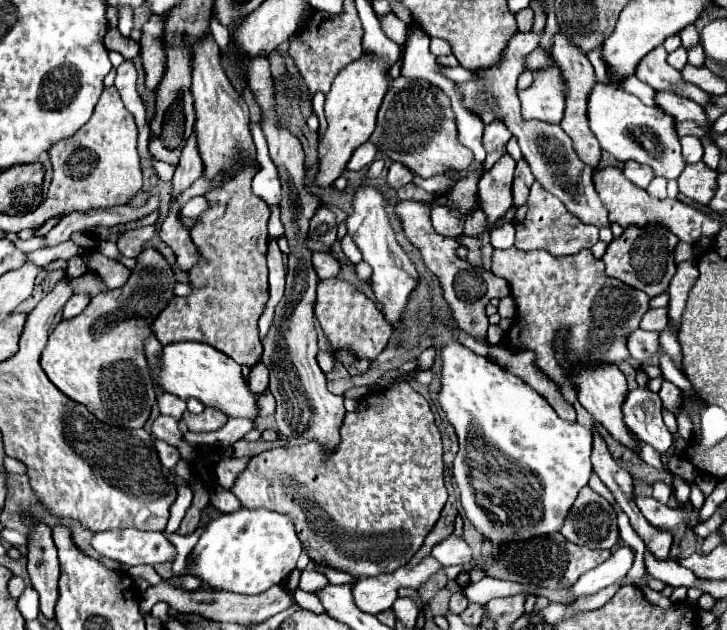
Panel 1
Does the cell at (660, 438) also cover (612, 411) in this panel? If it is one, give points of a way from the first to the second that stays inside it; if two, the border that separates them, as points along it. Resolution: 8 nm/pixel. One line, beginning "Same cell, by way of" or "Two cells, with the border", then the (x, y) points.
Two cells, with the border (629, 392), (627, 394), (626, 401), (623, 402), (623, 420), (626, 422), (626, 425), (641, 439)

